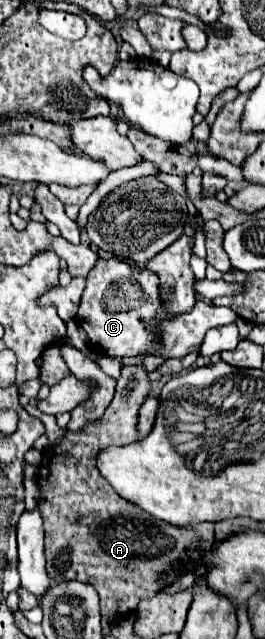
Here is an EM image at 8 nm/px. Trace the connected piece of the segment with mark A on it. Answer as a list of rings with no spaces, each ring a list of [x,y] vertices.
[[[124,366],[118,378],[114,400],[106,408],[104,416],[100,420],[86,424],[80,432],[66,432],[60,444],[54,446],[54,452],[52,452],[52,446],[44,452],[42,464],[38,466],[38,484],[40,484],[38,510],[42,514],[44,532],[46,532],[44,542],[46,542],[48,576],[56,582],[78,580],[78,582],[92,584],[100,596],[100,614],[104,622],[112,622],[114,618],[132,612],[140,598],[156,596],[164,586],[170,586],[176,578],[180,578],[186,570],[194,566],[194,560],[190,560],[190,550],[200,544],[206,550],[216,540],[214,524],[204,522],[198,526],[182,528],[182,526],[156,520],[146,512],[138,512],[138,508],[132,506],[122,496],[118,496],[118,492],[108,484],[108,480],[104,480],[102,474],[96,470],[96,456],[102,448],[126,446],[140,440],[138,428],[136,428],[138,410],[142,402],[148,398],[150,390],[152,386],[144,366]]]

